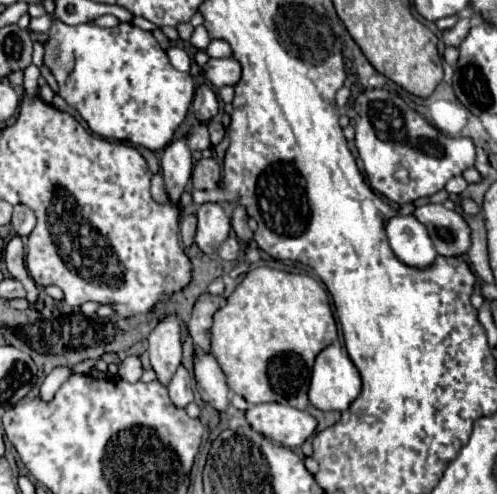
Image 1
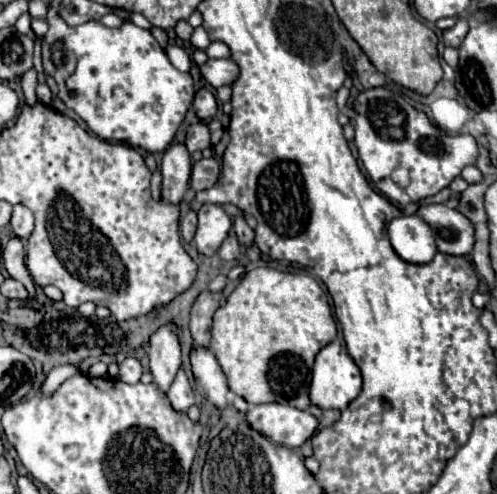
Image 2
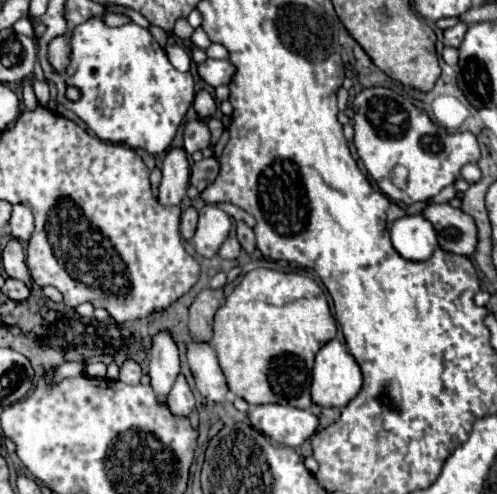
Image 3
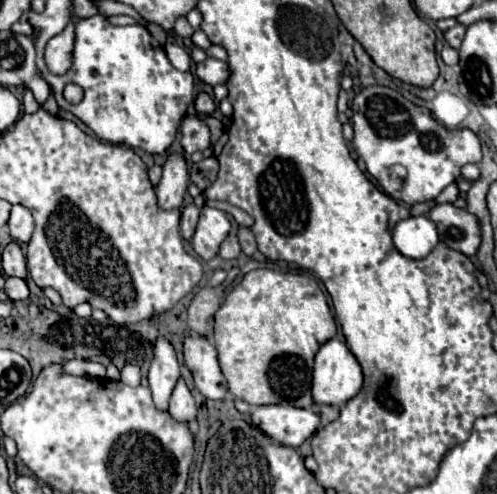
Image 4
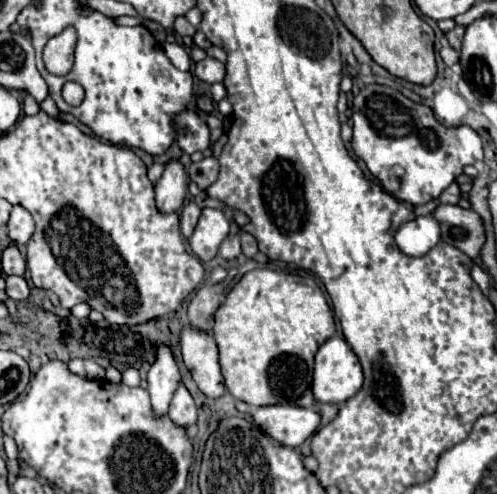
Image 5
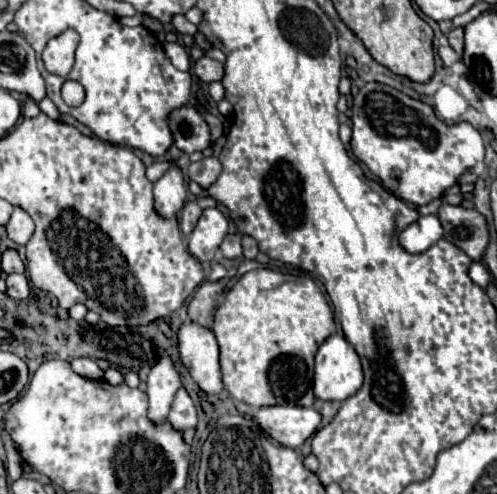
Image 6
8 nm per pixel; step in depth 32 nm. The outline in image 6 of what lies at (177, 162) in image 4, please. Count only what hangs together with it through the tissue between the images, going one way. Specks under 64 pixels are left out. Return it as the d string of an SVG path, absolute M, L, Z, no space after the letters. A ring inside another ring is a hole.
M172 166L156 184L154 184L154 210L162 218L176 216L186 200L186 186L178 166Z

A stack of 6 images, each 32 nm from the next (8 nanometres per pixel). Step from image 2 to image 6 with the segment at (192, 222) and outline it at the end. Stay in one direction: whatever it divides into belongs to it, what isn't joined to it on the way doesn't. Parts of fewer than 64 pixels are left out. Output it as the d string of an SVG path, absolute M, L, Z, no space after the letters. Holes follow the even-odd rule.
M186 202L186 204L184 204L184 208L182 208L182 212L180 212L180 230L182 230L186 236L188 236L188 234L192 232L192 228L196 226L200 214L202 214L202 210L200 210L200 206L198 206L196 202Z

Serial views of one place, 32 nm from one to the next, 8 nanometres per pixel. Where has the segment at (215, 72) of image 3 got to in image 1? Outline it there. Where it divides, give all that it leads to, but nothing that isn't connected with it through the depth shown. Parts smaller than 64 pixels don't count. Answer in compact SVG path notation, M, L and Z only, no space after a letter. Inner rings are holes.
M210 58L202 70L214 88L222 88L226 84L234 86L240 80L240 72L242 72L240 64L234 58L222 58L222 60Z

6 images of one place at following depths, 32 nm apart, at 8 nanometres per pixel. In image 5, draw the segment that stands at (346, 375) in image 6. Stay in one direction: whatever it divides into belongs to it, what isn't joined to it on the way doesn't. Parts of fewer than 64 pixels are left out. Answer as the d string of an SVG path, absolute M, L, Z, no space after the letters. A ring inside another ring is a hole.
M340 336L328 338L316 354L312 380L314 398L318 402L342 404L362 388L363 381L360 360L356 360L348 342Z

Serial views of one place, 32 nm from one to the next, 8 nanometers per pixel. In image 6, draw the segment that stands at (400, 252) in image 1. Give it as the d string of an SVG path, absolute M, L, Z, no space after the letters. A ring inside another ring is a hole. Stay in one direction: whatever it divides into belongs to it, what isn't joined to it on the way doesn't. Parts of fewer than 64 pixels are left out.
M436 214L430 216L420 216L418 222L410 224L404 232L400 232L400 244L412 252L424 252L426 248L430 248L436 240L440 240L444 234L440 218Z

